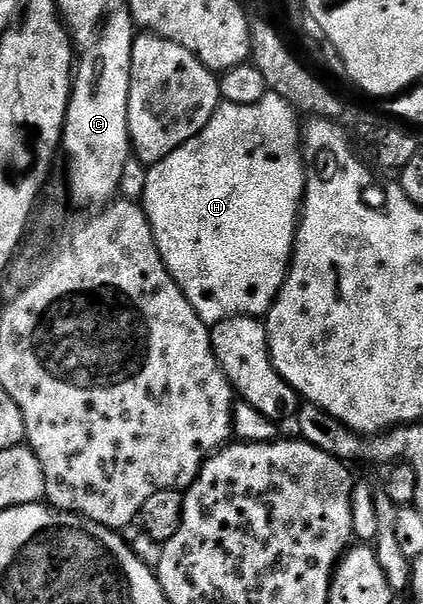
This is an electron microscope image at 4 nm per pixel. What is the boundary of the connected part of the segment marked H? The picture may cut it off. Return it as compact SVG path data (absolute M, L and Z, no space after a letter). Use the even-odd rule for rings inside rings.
M274 94L261 98L261 102L253 102L253 106L237 106L223 102L213 114L213 118L209 118L209 126L205 126L201 134L189 138L189 142L173 150L173 154L165 157L160 164L152 164L147 168L147 181L141 203L151 223L157 250L169 274L177 282L177 286L181 286L193 310L197 310L197 314L208 326L220 324L222 320L228 320L234 316L266 317L267 311L273 306L285 282L287 269L291 263L291 254L295 250L295 229L299 226L303 193L307 190L309 179L309 172L305 167L305 156L301 151L301 124L299 128L295 119L297 119L297 113L289 101Z

